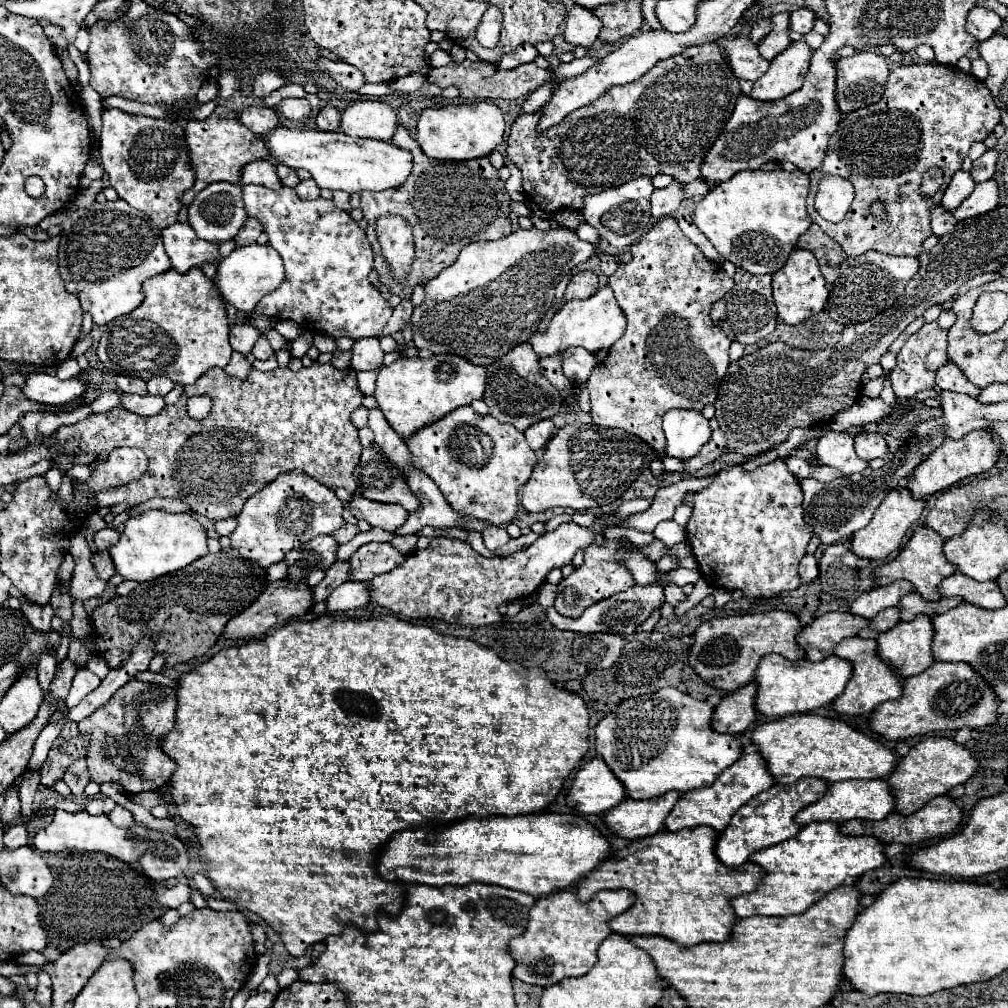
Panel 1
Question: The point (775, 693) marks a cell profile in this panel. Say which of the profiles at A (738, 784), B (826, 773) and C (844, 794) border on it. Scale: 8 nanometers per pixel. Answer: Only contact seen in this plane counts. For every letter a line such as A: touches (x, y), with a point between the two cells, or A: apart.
A: apart
B: touches (791, 714)
C: apart

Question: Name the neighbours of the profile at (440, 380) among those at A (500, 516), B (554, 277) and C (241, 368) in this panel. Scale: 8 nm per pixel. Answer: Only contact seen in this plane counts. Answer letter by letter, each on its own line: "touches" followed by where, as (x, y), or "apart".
A: touches (437, 420)
B: touches (461, 356)
C: apart

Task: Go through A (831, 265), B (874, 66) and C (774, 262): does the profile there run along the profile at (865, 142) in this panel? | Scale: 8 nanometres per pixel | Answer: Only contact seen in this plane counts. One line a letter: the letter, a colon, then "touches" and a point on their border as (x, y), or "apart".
A: touches (831, 238)
B: touches (875, 102)
C: touches (805, 200)

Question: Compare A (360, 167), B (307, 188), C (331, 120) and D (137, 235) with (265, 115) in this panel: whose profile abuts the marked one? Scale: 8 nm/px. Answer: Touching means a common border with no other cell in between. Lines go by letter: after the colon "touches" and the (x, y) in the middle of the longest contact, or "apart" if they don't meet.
A: touches (273, 129)
B: apart
C: apart
D: apart

